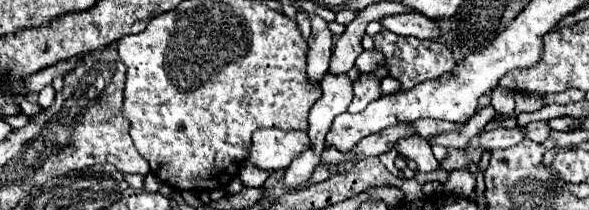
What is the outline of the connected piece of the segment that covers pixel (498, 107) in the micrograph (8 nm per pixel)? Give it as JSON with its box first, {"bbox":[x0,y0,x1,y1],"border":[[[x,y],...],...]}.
{"bbox":[491,87,515,116],"border":[[[495,87],[493,91],[493,97],[491,97],[491,105],[497,113],[503,116],[510,116],[515,111],[515,101],[513,101],[513,93],[501,89],[501,87]]]}

